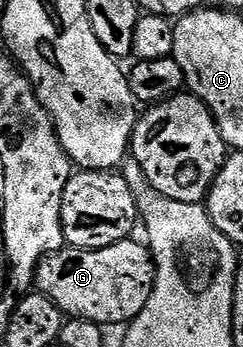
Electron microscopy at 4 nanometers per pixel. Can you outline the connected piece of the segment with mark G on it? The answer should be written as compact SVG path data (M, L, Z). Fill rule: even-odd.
M126 240L119 244L111 244L111 248L98 250L62 248L55 254L48 254L37 266L36 289L51 299L61 309L62 314L69 318L86 318L101 323L105 328L110 328L109 326L115 325L116 322L128 324L139 316L139 312L143 312L157 275L157 266L153 263L148 245L144 241L133 241Z

